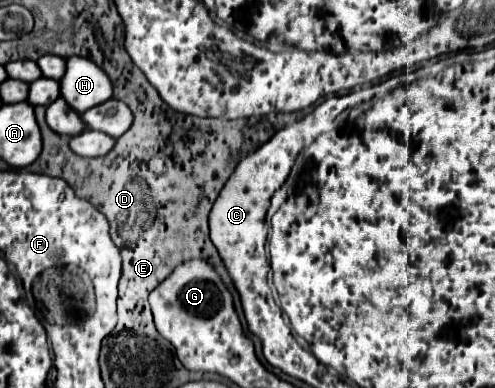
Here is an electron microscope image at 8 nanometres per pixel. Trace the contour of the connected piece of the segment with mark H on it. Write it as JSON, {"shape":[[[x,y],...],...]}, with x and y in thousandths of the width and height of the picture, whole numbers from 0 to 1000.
{"shape":[[[139,147],[135,188],[123,204],[123,250],[156,291],[224,255],[228,219],[216,188],[172,147]]]}

